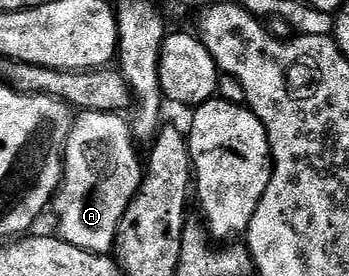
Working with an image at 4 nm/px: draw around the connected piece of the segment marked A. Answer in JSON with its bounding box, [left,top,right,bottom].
[51,111,144,254]

